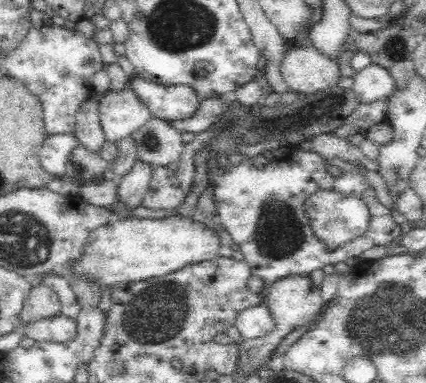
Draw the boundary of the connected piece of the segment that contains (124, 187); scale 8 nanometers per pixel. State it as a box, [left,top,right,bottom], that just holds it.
[119,161,153,211]

